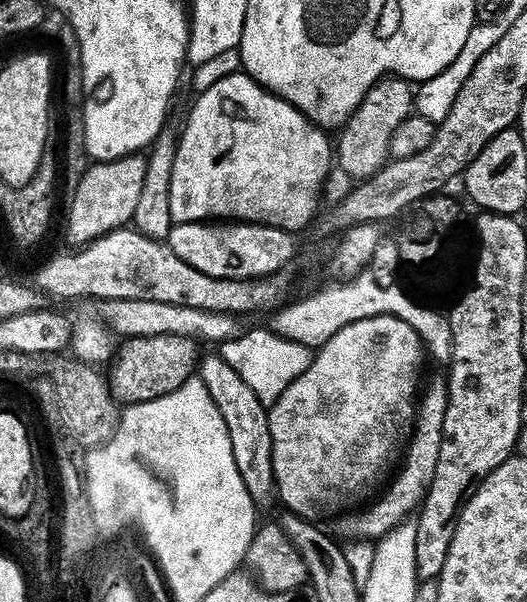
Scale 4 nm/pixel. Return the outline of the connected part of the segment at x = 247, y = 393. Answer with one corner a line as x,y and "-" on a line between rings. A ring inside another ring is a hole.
214,355
208,360
206,358
200,364
199,377
205,382
229,427
239,471
257,509
271,510
277,505
277,492
268,408
233,367
219,355

